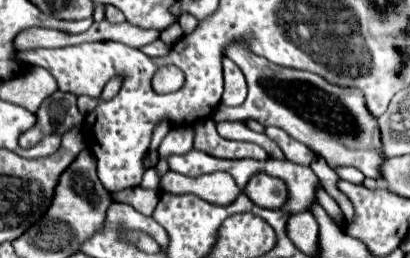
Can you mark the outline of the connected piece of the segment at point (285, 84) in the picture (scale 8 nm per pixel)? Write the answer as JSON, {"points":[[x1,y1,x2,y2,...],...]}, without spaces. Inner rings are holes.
{"points":[[244,44,228,46,226,56,244,72,248,98,240,108,216,108,212,114,214,122,244,122,252,118,264,126,278,126,298,142,306,144,314,154,326,158,332,168,354,166,364,176,380,180,380,166,386,162,380,150,380,128,378,120,368,114,360,90,330,84,322,76,306,70,276,66,266,58,248,52]]}

